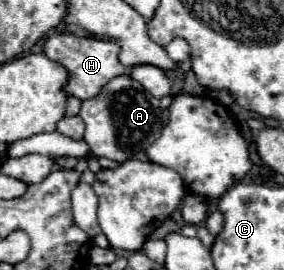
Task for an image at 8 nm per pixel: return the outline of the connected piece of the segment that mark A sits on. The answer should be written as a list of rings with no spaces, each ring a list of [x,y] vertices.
[[[130,75],[114,77],[94,99],[82,101],[82,109],[78,115],[86,123],[84,141],[90,145],[92,153],[116,163],[140,155],[150,143],[154,143],[154,139],[158,139],[162,131],[160,99],[154,99]]]

